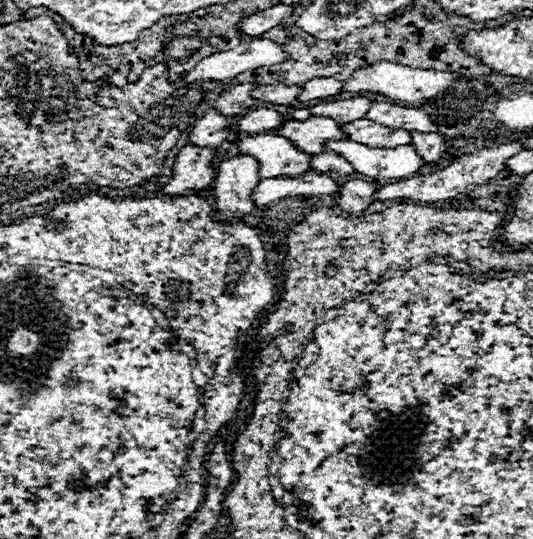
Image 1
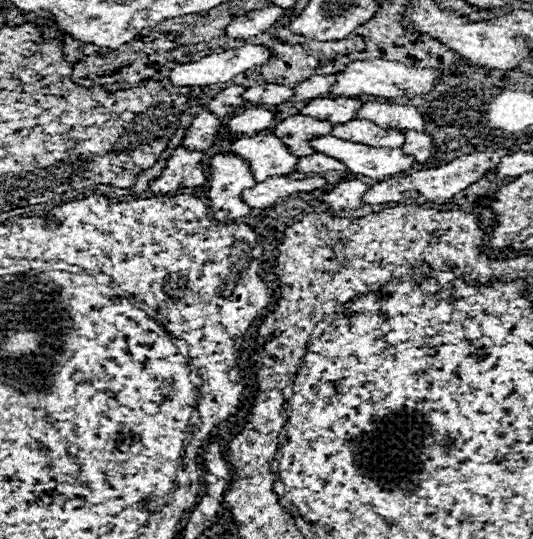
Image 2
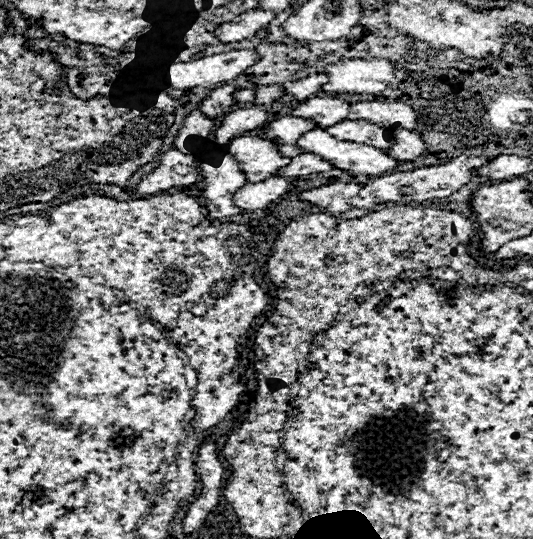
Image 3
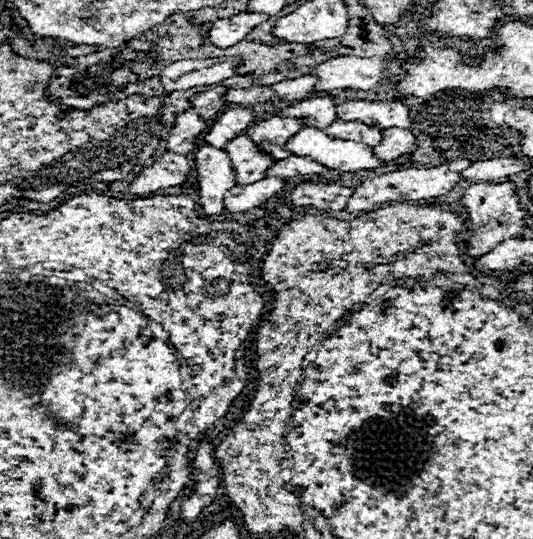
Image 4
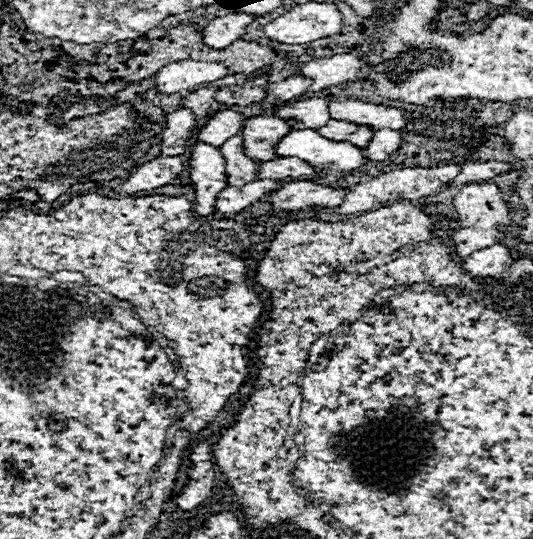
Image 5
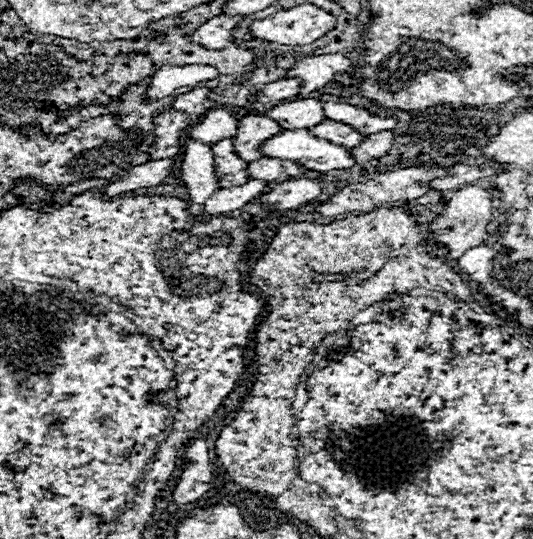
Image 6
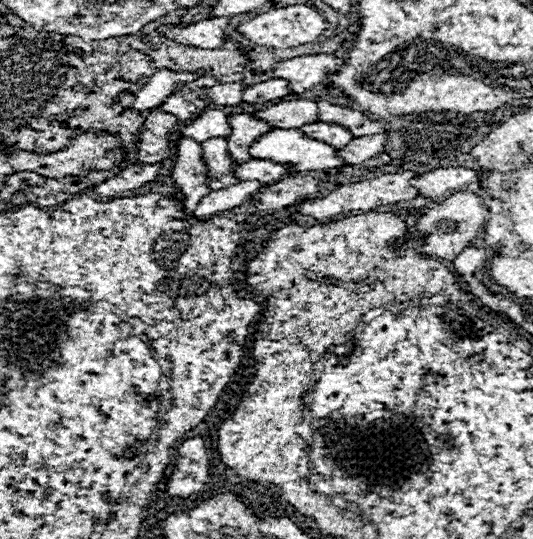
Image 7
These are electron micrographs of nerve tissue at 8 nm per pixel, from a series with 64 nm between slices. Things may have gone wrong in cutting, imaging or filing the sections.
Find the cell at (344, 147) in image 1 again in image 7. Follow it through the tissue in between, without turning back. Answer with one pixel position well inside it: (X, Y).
(292, 147)

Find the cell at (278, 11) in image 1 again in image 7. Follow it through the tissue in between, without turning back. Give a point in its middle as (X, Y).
(209, 33)

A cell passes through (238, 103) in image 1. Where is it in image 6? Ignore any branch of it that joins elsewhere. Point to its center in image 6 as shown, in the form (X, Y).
(195, 104)

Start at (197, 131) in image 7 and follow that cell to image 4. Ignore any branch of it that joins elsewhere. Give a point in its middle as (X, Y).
(231, 123)

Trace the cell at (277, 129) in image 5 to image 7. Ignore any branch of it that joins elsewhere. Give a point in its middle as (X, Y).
(246, 129)

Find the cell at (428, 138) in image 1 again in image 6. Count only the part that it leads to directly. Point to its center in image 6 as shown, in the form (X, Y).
(375, 147)

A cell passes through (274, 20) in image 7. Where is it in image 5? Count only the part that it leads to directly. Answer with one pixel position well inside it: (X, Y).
(313, 21)

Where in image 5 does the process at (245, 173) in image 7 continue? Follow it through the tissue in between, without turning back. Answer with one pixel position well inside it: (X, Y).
(290, 168)

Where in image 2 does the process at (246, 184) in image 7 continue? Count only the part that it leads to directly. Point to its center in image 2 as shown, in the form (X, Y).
(273, 189)

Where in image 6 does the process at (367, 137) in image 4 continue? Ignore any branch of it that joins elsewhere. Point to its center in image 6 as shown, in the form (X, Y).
(338, 133)

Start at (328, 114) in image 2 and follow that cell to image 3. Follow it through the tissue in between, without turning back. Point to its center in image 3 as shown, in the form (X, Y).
(325, 111)

